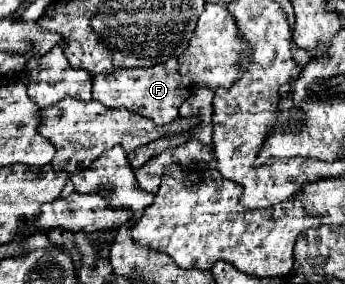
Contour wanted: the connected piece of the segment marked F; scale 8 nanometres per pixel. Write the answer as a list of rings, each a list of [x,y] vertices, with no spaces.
[[[170,58],[154,68],[122,68],[112,74],[92,78],[92,98],[108,108],[126,108],[140,116],[154,120],[156,124],[174,122],[180,116],[180,106],[188,98],[188,90],[182,86],[178,72],[178,58]]]

